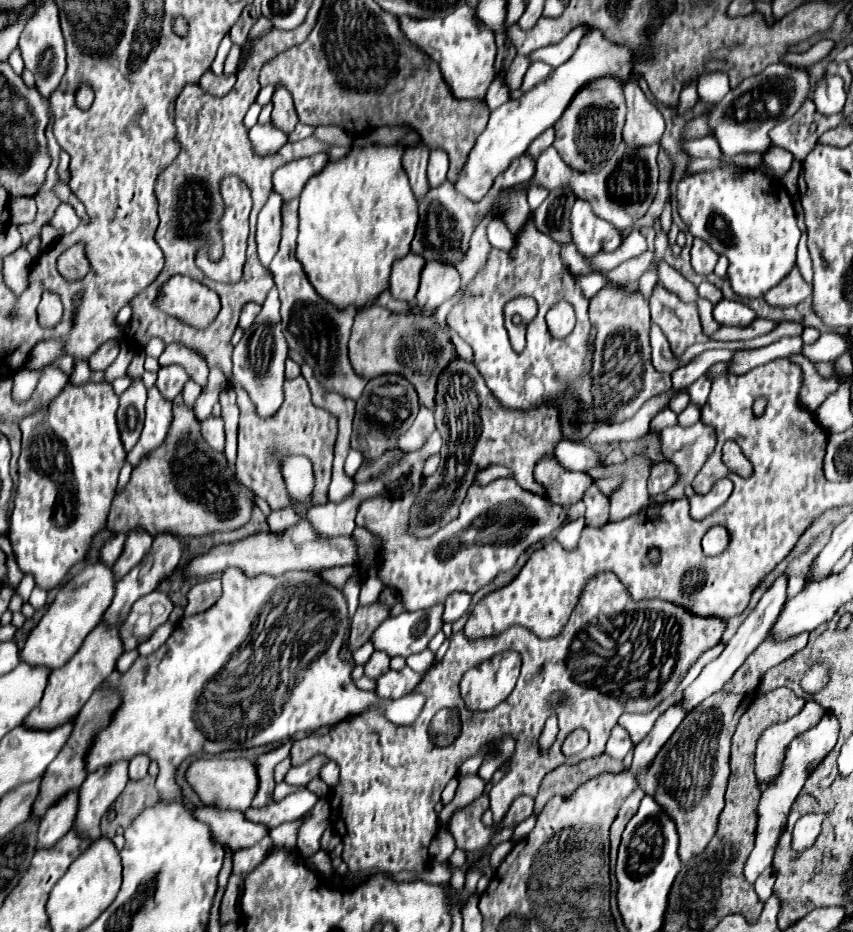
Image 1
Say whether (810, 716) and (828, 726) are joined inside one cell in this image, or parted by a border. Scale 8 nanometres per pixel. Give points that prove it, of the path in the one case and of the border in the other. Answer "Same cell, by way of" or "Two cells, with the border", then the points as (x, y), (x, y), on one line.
Two cells, with the border (770, 785), (780, 775), (785, 757), (787, 756), (787, 749), (792, 740), (816, 726), (826, 712)

